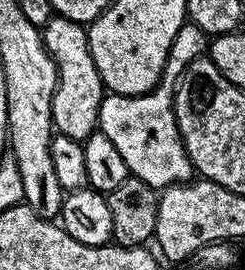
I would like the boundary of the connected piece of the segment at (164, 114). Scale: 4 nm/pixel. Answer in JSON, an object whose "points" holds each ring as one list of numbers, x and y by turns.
{"points":[[184,23,180,30,176,30,176,38,172,38,166,68,151,92,139,96,103,95,98,128,116,146,116,150,120,150,120,158,124,158,131,176,140,178,140,182,148,182,148,186,156,190,173,184,185,184,195,175,196,169,184,150,184,142,176,126,174,91,180,75,180,64,176,60,197,60,207,48,208,37,200,30,200,26]]}

